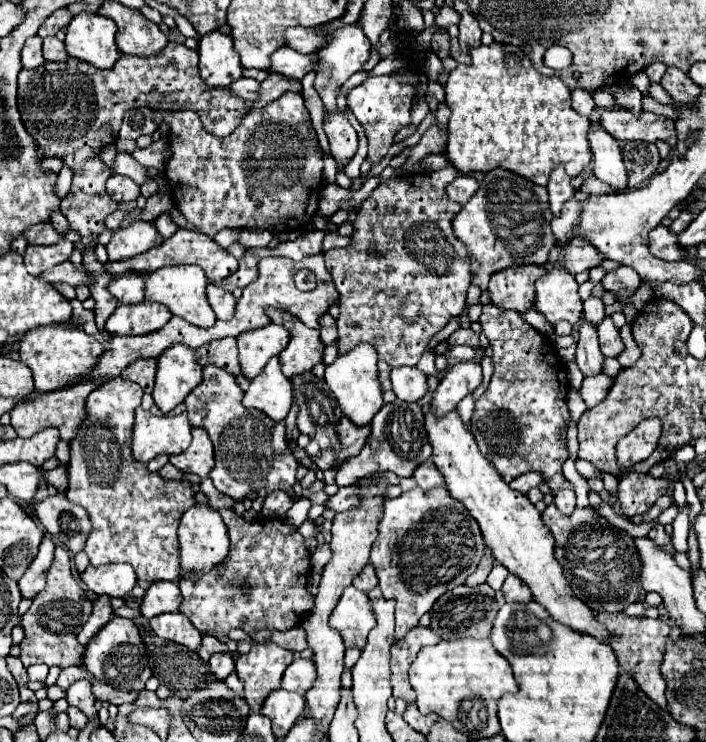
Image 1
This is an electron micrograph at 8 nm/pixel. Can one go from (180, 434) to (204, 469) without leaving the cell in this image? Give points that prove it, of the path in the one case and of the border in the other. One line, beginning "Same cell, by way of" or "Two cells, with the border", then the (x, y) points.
Two cells, with the border (170, 456), (182, 453), (182, 451), (185, 451), (190, 446), (191, 430), (193, 429), (193, 426)

